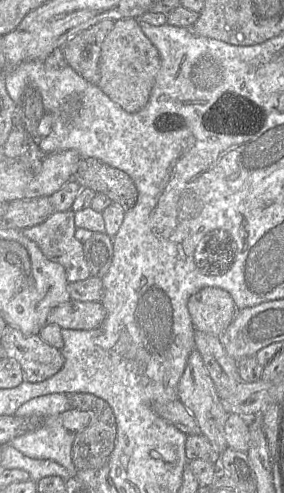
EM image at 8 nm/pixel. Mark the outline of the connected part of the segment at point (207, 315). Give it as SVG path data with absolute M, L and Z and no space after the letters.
M205 287L190 296L187 308L196 330L220 337L238 309L224 289Z

